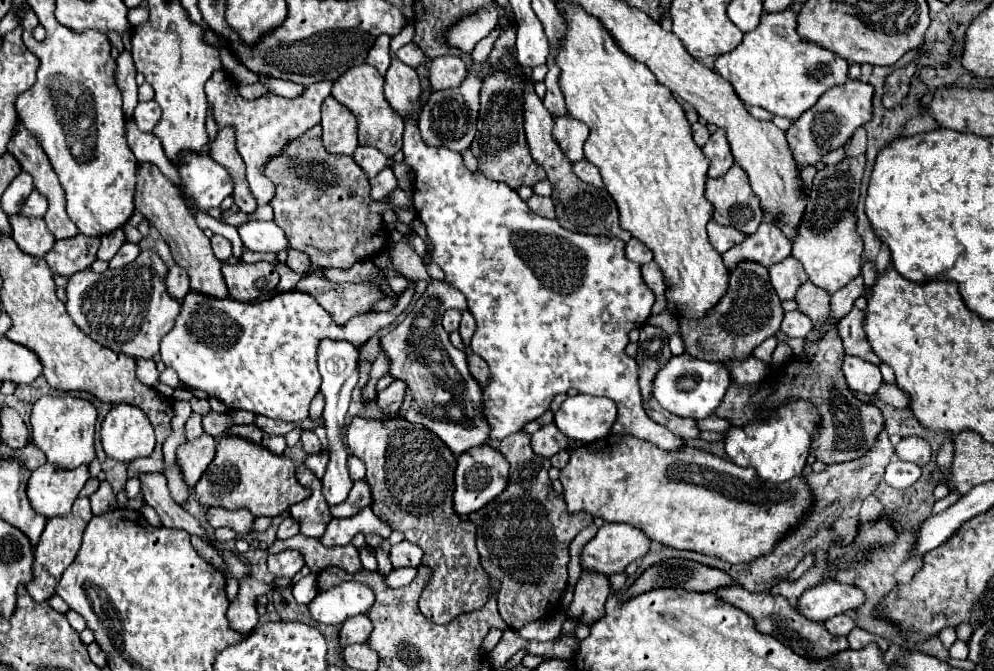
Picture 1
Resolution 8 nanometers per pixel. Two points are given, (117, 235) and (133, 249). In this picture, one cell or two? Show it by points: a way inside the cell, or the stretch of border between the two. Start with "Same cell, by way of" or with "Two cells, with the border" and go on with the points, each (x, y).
Two cells, with the border (108, 263), (126, 242)

